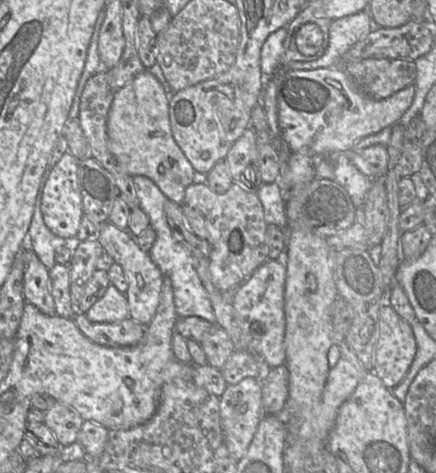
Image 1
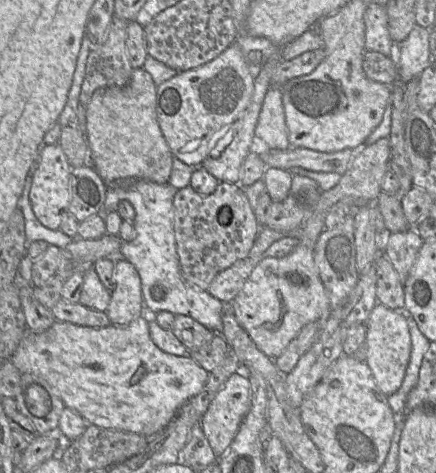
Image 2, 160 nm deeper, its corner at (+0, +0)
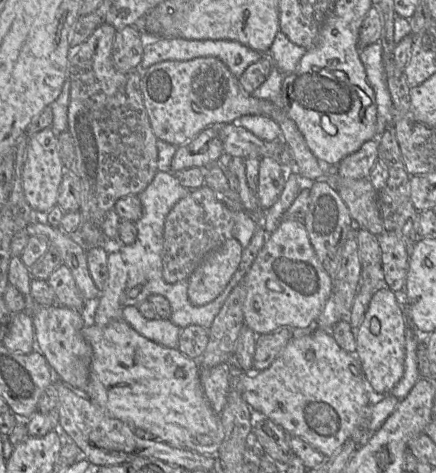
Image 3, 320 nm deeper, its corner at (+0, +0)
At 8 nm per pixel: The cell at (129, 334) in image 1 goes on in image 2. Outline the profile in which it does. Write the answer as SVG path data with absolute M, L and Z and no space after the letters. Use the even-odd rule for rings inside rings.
M60 299L51 312L56 321L70 322L81 326L102 328L111 325L105 312L83 306L81 303L70 303Z

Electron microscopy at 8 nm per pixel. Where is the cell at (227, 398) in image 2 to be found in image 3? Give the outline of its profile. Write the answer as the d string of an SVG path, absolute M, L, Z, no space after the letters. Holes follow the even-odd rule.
M295 329L293 338L268 368L239 375L238 389L253 413L266 416L286 433L303 438L329 457L354 434L360 418L371 421L373 405L385 395L372 389L355 355L342 349L329 331Z

